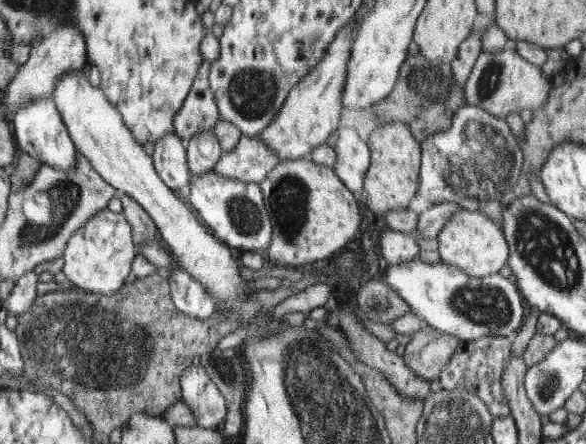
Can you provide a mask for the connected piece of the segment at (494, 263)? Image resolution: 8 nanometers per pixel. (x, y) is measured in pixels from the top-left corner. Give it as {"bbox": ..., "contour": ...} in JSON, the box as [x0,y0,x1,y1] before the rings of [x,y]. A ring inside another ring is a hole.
{"bbox":[438,209,509,278],"contour":[[[459,209],[444,225],[438,238],[438,252],[445,264],[457,266],[470,277],[483,278],[497,273],[508,263],[509,248],[503,228],[497,222],[482,215],[479,210]]]}

